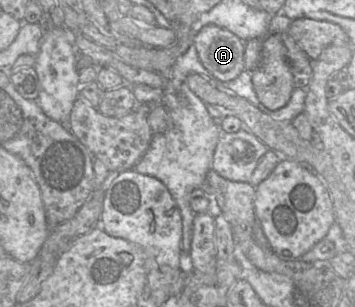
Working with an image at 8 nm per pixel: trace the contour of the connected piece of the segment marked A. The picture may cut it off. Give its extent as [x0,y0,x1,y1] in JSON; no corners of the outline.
[193,25,245,82]

